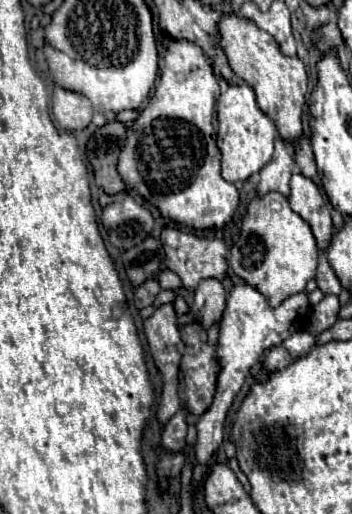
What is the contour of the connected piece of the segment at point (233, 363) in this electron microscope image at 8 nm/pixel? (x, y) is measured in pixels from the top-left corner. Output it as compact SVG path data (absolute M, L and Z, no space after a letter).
M239 283L231 289L231 293L227 297L225 313L223 313L221 323L219 323L217 357L219 357L221 373L217 379L217 393L215 393L213 405L199 417L199 423L197 423L199 437L195 443L197 461L193 465L193 477L191 477L193 491L197 491L201 487L203 479L207 475L207 469L209 469L209 461L211 461L213 453L219 449L219 445L223 443L223 427L225 427L227 411L231 409L237 393L243 389L247 377L251 375L251 369L259 363L259 359L263 357L263 353L267 349L271 349L273 345L279 345L281 341L285 341L293 333L301 331L303 325L307 323L307 317L309 317L307 293L291 295L281 305L271 307L269 299L247 283Z

